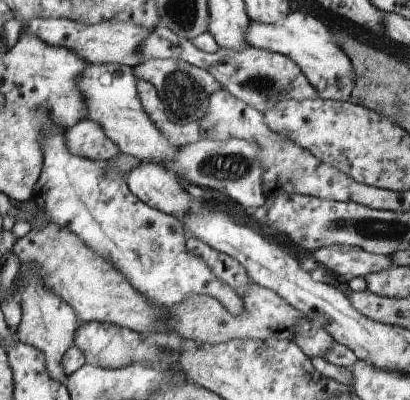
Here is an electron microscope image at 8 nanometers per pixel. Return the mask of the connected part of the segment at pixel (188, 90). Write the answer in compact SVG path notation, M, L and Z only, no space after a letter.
M147 58L145 61L137 63L132 68L132 73L136 79L143 79L155 87L167 120L181 126L199 121L207 111L209 97L215 91L223 88L217 79L211 77L209 71L199 69L191 63L186 63L183 59Z

